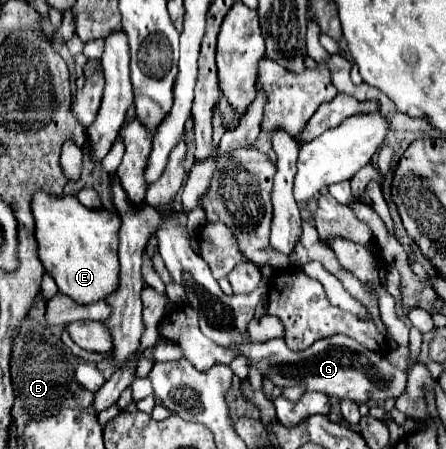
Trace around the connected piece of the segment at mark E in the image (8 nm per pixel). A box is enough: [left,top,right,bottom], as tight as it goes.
[31,189,121,305]

